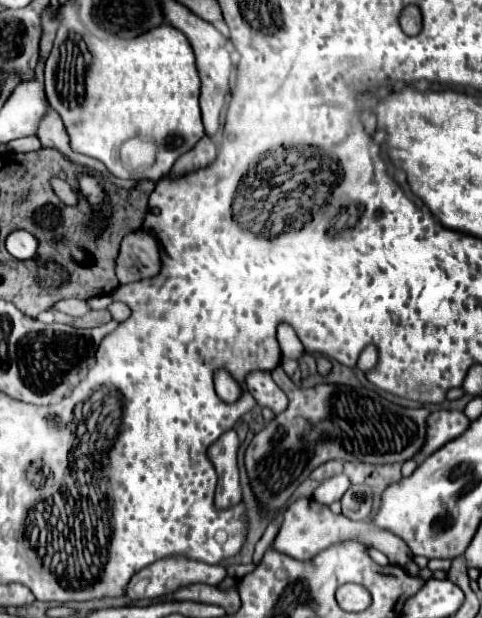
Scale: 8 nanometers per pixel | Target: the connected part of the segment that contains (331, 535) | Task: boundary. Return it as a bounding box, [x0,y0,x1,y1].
[275,497,413,567]

